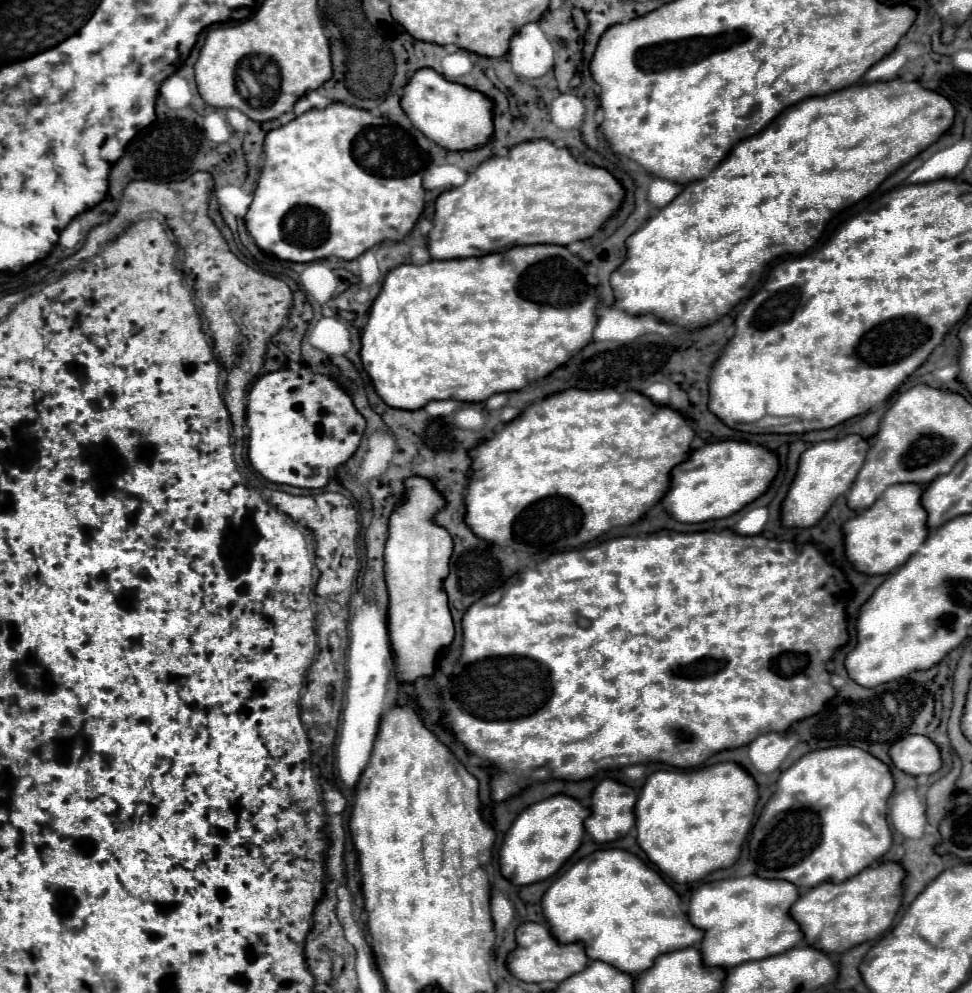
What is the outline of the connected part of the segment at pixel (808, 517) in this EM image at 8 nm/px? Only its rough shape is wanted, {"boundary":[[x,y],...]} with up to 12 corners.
{"boundary":[[870,439],[806,449],[782,503],[786,527],[816,525],[852,487]]}

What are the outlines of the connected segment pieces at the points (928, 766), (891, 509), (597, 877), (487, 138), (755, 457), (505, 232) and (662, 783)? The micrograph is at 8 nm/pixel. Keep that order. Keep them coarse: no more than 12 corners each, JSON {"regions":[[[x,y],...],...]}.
{"regions":[[[924,735],[892,745],[892,761],[910,775],[942,767],[940,749]],[[914,483],[888,487],[842,525],[858,571],[886,575],[922,547]],[[600,849],[550,885],[558,943],[630,975],[702,931],[654,867]],[[416,71],[400,103],[448,151],[494,139],[494,101]],[[716,441],[672,469],[682,523],[722,519],[780,471],[764,445]],[[528,141],[436,199],[432,259],[570,245],[614,175]],[[738,763],[656,771],[638,843],[676,883],[732,867],[758,803]]]}

